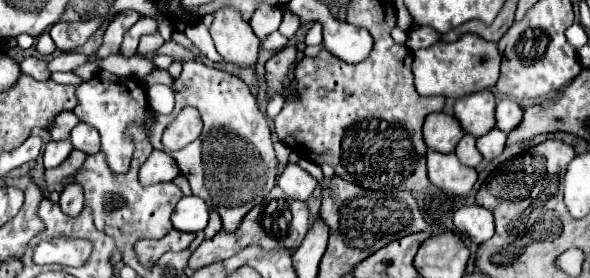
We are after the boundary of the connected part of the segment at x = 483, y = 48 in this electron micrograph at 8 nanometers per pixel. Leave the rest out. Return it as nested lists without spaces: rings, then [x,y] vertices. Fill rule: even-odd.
[[[464,34],[456,42],[436,42],[430,48],[420,48],[414,52],[414,84],[420,96],[446,96],[460,98],[490,86],[496,86],[500,76],[502,56],[496,42],[486,42],[476,34]]]

